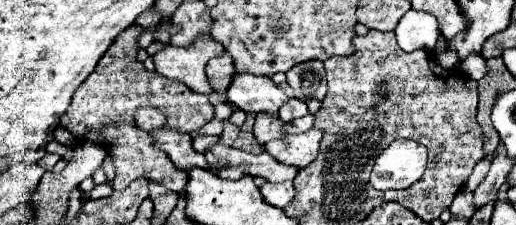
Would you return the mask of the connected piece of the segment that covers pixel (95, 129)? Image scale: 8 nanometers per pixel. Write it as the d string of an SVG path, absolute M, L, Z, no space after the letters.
M130 26L124 34L120 34L120 38L116 38L116 42L106 50L100 64L96 64L92 76L88 76L74 92L74 98L68 110L62 114L60 124L68 132L72 132L78 140L90 140L108 148L116 166L116 180L114 180L116 186L112 186L114 190L124 190L132 180L144 176L150 180L158 180L168 190L184 192L188 174L172 166L172 160L160 150L156 150L156 146L152 146L148 132L134 126L134 110L144 102L152 102L156 104L158 110L164 110L164 114L168 116L164 128L194 132L212 120L214 108L206 96L196 94L182 82L164 78L162 74L156 72L148 72L136 60L138 52L136 38L140 34L142 28Z

